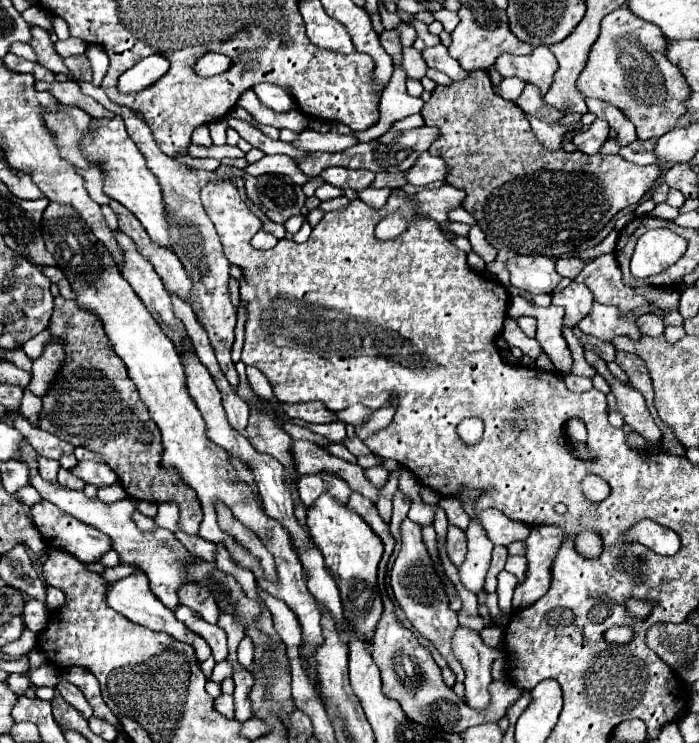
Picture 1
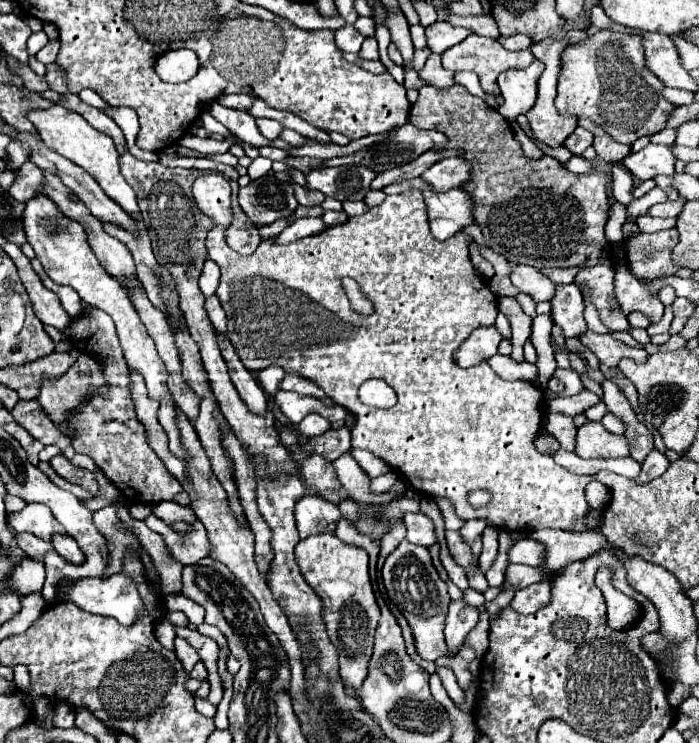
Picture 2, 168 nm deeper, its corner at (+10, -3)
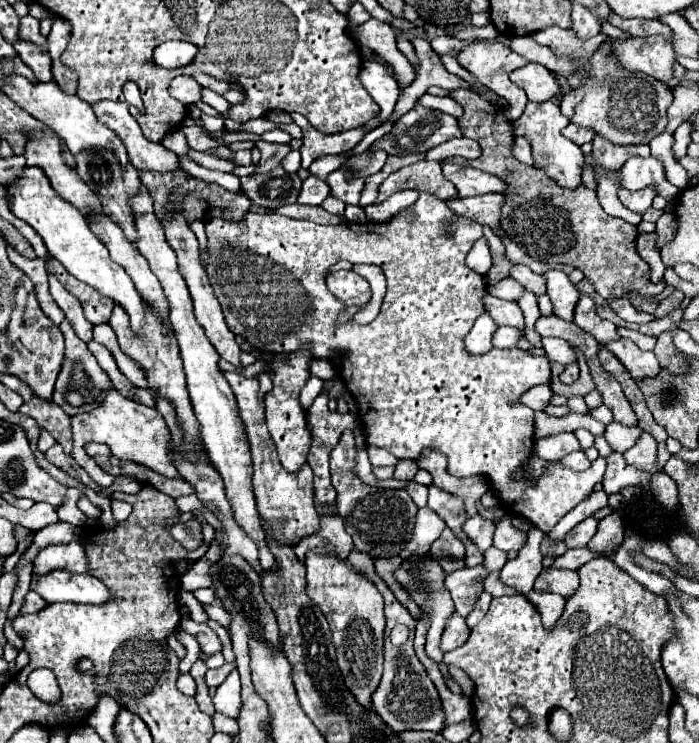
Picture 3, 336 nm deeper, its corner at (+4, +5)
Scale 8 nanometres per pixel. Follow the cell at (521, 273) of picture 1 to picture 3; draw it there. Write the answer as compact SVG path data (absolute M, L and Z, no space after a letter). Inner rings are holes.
M562 270L546 272L546 280L548 280L548 296L552 300L554 314L570 322L574 318L574 308L576 302L580 300L580 292Z

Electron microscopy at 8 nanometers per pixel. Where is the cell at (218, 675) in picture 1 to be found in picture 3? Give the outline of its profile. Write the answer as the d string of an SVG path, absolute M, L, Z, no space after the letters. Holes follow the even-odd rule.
M182 674L182 676L178 676L178 680L176 680L176 688L178 688L182 694L194 696L194 692L196 692L196 682L194 682L194 678L192 678L190 674Z

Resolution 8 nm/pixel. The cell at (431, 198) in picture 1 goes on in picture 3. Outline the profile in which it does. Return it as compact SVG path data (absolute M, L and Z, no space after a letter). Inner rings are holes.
M484 194L472 198L456 198L446 202L448 208L462 218L470 218L492 230L500 230L500 210L504 206L502 194Z

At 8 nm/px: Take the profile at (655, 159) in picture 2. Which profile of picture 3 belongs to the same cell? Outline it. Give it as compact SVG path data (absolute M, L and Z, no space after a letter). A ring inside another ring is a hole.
M630 158L620 170L620 184L630 190L638 192L646 186L656 186L656 194L674 204L678 198L676 186L672 186L664 176L664 166L656 158Z

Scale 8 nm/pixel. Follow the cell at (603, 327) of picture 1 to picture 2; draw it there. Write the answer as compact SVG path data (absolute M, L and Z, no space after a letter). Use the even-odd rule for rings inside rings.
M586 330L586 334L580 336L580 342L596 354L600 364L606 364L606 366L618 366L622 358L632 358L640 364L648 356L646 350L630 348L624 342L616 340L612 334L594 334L592 330Z

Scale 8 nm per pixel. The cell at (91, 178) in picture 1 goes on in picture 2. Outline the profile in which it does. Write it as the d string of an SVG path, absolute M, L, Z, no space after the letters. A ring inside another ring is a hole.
M32 162L22 164L22 168L16 172L16 180L10 188L10 196L18 202L26 202L42 192L44 192L44 172Z

